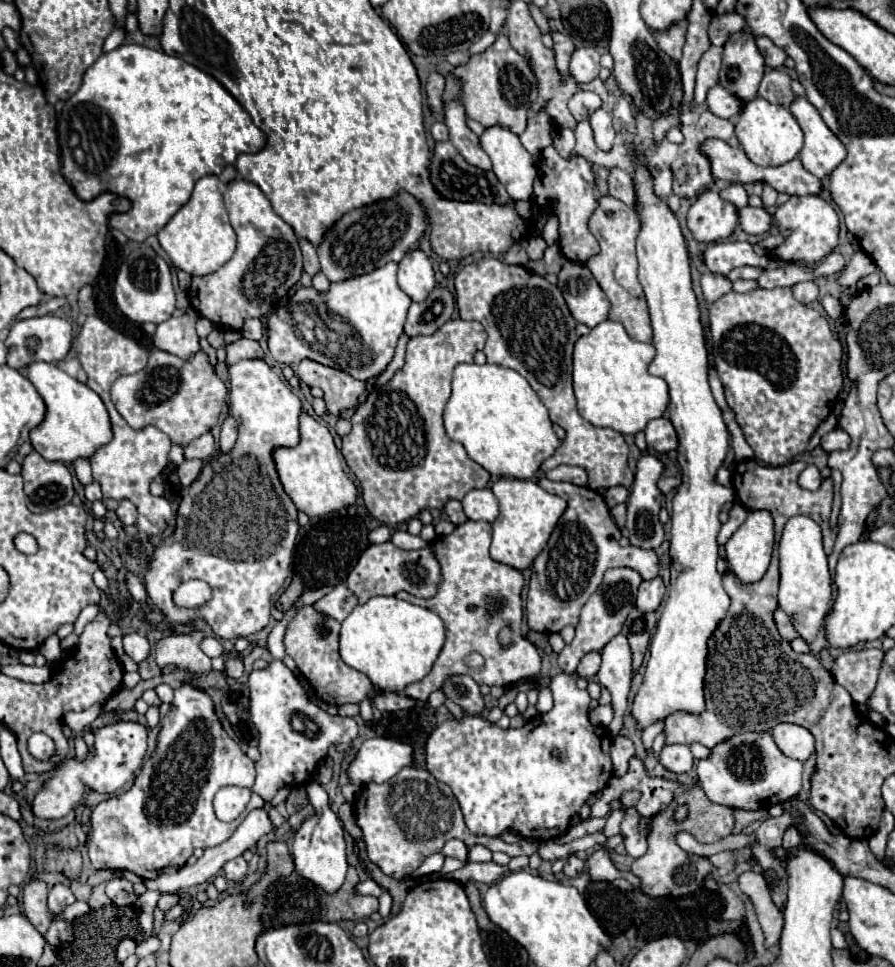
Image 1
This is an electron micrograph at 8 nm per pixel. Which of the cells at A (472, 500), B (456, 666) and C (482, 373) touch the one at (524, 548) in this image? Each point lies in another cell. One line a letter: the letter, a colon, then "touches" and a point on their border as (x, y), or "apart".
A: touches (497, 502)
B: touches (495, 559)
C: touches (512, 477)

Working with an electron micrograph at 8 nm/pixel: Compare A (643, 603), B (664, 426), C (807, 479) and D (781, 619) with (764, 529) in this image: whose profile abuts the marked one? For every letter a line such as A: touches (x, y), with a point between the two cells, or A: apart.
A: apart
B: apart
C: apart
D: apart

